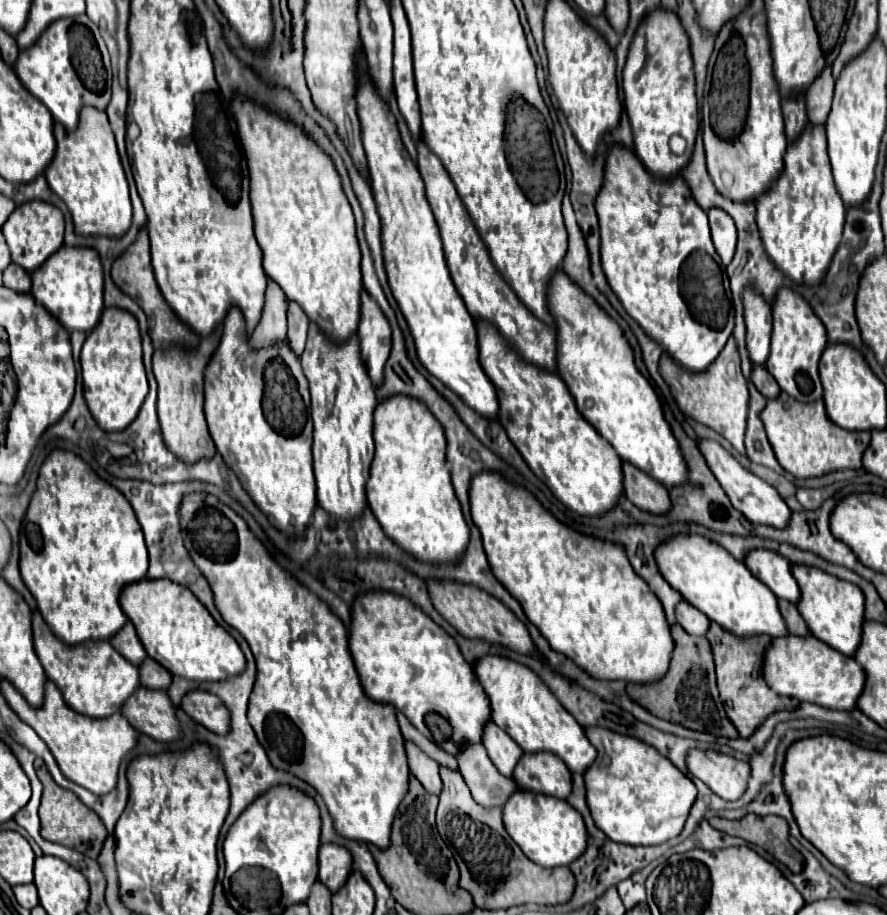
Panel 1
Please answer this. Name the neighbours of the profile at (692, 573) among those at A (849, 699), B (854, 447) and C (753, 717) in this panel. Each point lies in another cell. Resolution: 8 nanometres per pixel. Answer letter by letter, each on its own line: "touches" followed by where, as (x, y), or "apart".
A: touches (779, 636)
B: apart
C: touches (737, 634)

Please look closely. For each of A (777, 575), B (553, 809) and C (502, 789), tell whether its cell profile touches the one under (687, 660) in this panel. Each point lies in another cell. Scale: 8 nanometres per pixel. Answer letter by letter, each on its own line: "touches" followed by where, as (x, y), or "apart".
A: apart
B: apart
C: apart

